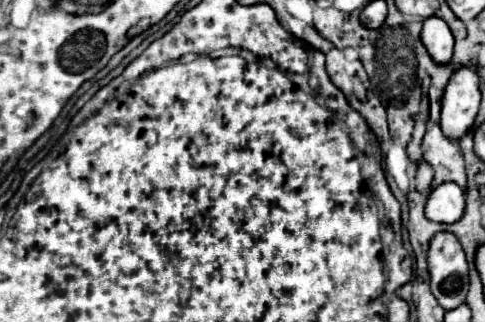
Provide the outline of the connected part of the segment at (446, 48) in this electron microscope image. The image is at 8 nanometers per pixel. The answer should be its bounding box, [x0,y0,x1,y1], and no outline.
[421,17,453,65]

